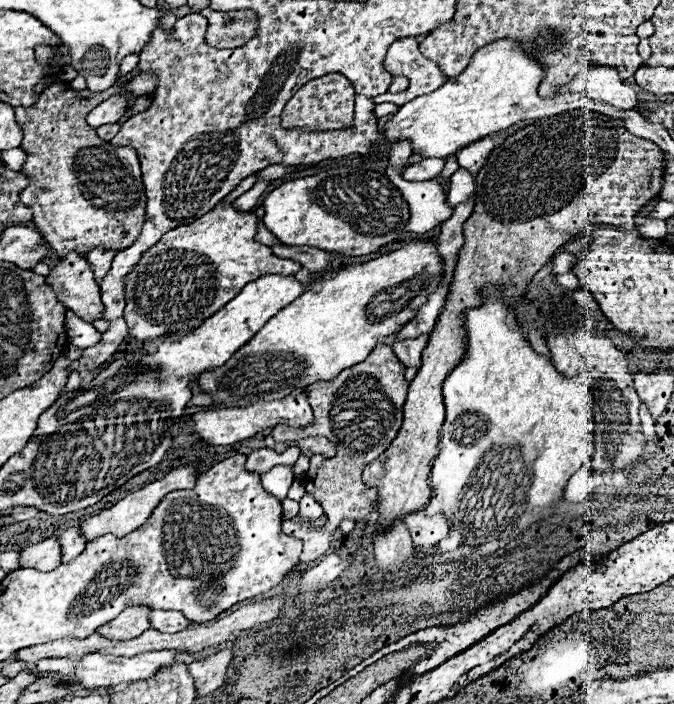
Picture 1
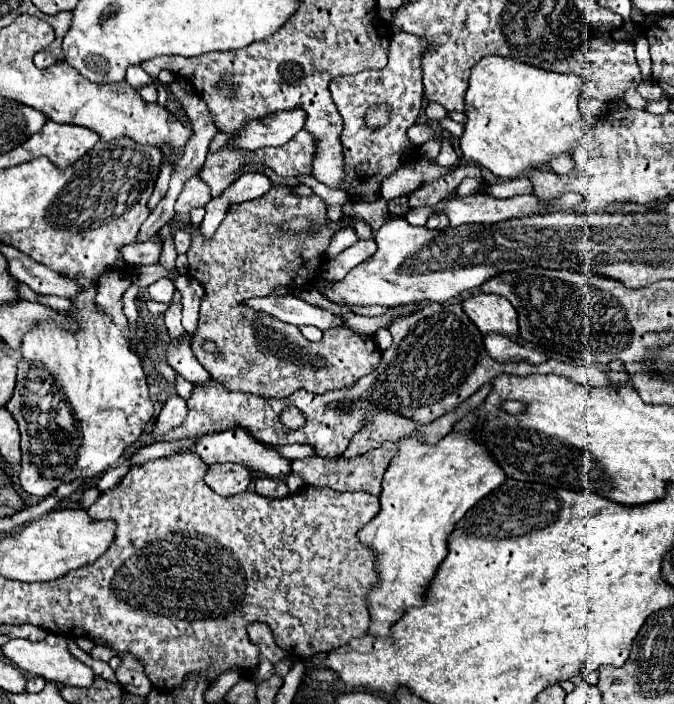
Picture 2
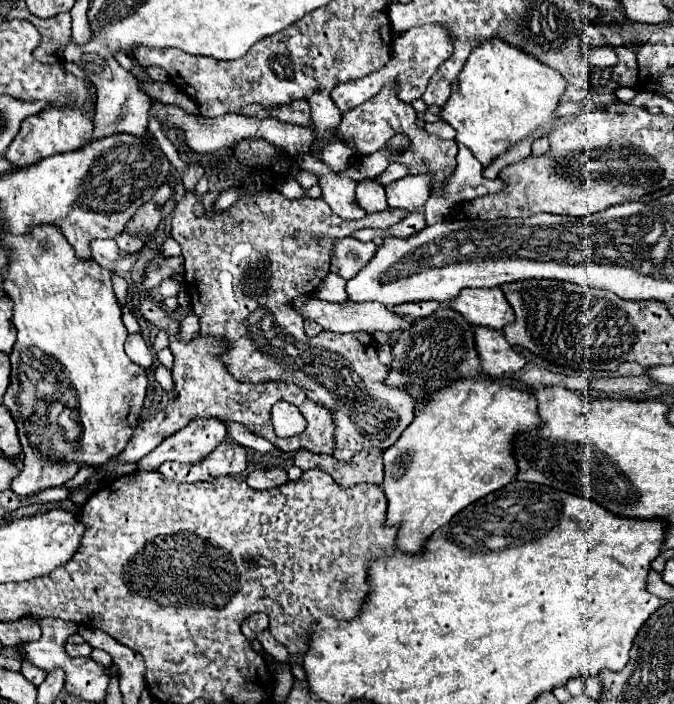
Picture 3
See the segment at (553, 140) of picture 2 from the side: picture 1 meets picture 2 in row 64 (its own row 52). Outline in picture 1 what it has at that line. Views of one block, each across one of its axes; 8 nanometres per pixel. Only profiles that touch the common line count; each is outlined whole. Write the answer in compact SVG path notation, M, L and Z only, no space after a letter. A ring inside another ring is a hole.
M494 40L474 52L462 74L448 78L438 90L400 106L394 118L386 122L386 144L390 146L408 138L412 150L420 152L424 158L446 158L470 142L506 130L520 120L538 120L576 108L590 108L592 99L583 93L564 94L555 99L540 98L536 90L544 74L544 66L522 50L516 40Z

